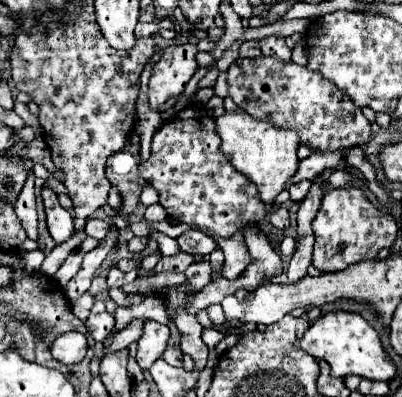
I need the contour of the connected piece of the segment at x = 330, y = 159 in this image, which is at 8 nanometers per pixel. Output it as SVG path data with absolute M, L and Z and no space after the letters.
M313 152L309 158L299 160L299 168L295 176L291 176L291 180L285 184L285 190L299 180L315 180L327 168L335 168L341 162L343 162L343 152Z

